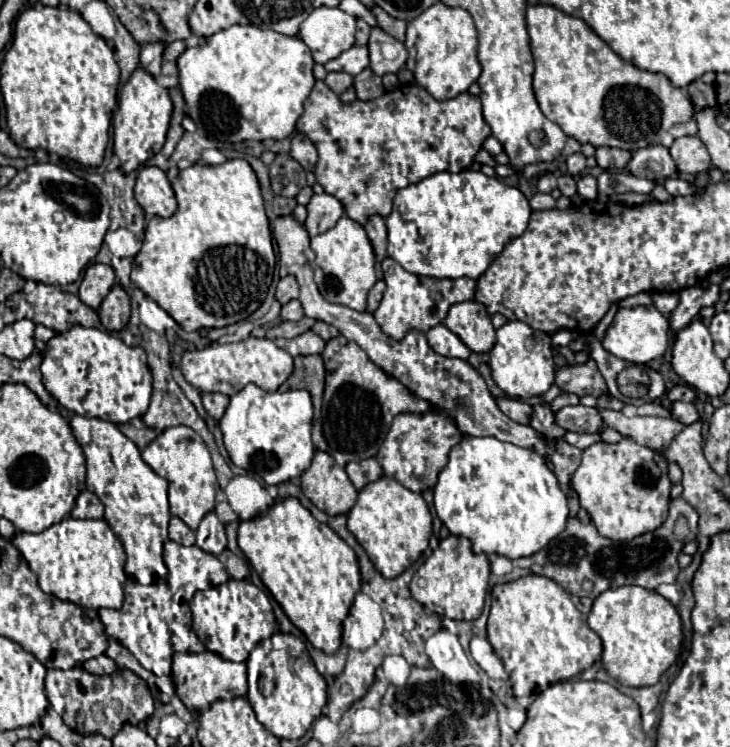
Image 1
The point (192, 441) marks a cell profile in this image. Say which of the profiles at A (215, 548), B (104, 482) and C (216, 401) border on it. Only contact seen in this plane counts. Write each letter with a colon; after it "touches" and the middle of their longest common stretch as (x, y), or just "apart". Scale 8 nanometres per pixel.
A: touches (202, 518)
B: touches (159, 476)
C: apart

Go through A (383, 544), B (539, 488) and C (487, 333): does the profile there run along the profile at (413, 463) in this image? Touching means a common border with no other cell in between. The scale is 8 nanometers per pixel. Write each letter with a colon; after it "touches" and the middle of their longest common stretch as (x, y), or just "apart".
A: touches (401, 484)
B: touches (447, 461)
C: apart

